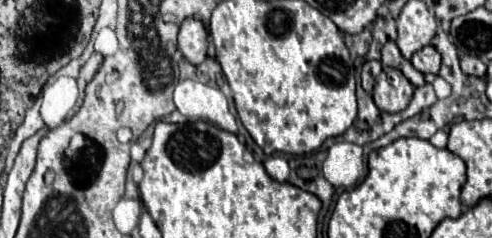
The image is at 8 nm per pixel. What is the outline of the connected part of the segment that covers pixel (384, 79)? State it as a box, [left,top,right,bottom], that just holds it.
[373,67,413,113]

